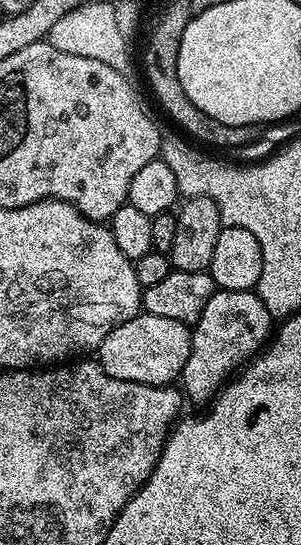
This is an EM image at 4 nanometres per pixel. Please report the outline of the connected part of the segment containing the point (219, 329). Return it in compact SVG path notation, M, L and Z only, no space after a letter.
M215 290L192 327L190 356L180 376L180 383L186 386L185 394L190 394L194 399L209 400L223 386L227 376L243 361L249 360L271 338L270 322L270 310L253 290Z

